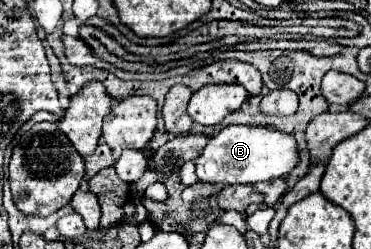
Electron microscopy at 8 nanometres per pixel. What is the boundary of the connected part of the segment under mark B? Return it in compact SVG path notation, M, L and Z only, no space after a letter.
M225 126L219 134L211 136L207 146L195 160L197 178L215 184L255 184L271 178L287 176L297 164L297 142L279 130L261 126Z

